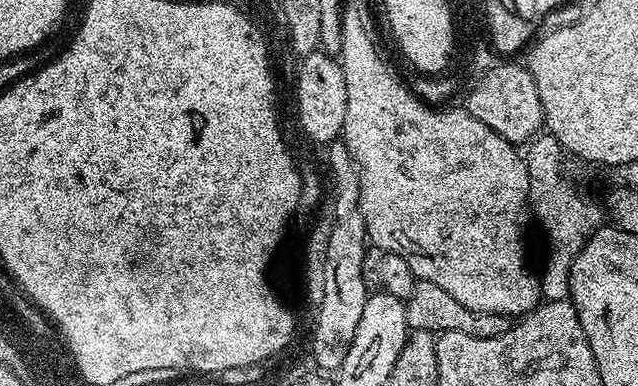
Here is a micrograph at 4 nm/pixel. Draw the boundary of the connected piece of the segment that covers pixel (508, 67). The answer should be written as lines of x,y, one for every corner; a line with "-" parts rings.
499,62
495,71
488,75
488,80
481,85
482,88
466,97
466,110
478,118
478,122
486,122
490,130
502,134
506,142
524,146
544,128
544,111
534,78
523,63
514,63
518,62

